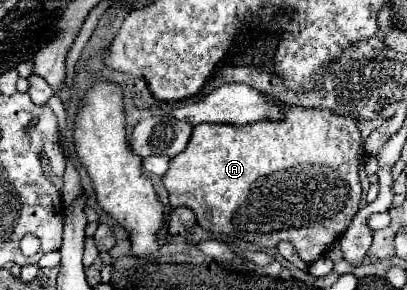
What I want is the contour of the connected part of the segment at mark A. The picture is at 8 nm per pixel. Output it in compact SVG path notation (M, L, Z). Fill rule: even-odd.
M271 96L275 104L285 108L283 120L261 120L257 124L199 124L193 128L187 148L171 158L163 184L169 192L173 208L189 206L197 224L211 234L225 234L255 244L261 250L275 248L287 240L295 246L303 262L317 262L323 252L341 238L359 210L361 184L359 164L363 164L361 130L351 116L335 114L327 108L303 108L281 102Z

